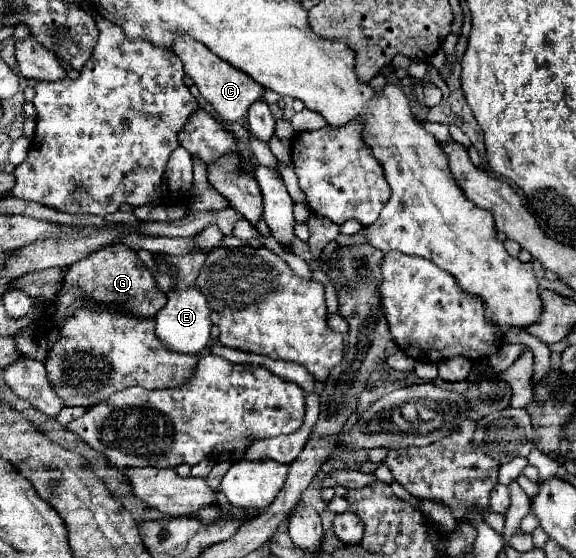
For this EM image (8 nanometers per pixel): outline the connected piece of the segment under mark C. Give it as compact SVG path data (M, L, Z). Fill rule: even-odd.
M178 36L172 44L174 54L182 60L184 64L184 72L192 78L192 82L198 86L202 98L228 122L234 120L242 120L246 118L248 106L254 104L256 100L260 100L264 96L264 88L260 84L256 84L248 74L244 74L242 70L234 68L232 64L228 64L226 60L220 60L214 52L210 52L204 44L192 40L190 36Z

